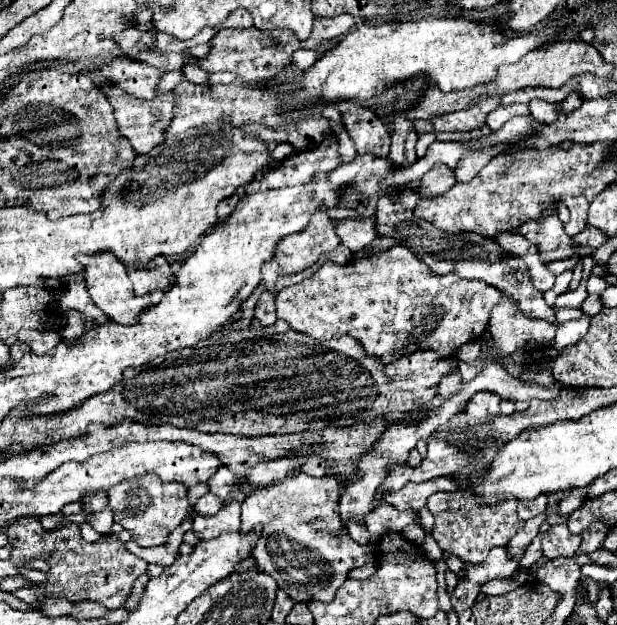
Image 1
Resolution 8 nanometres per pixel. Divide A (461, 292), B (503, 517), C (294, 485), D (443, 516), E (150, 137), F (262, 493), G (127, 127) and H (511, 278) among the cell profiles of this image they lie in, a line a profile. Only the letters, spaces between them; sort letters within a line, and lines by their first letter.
A
B D
C F
E G
H

